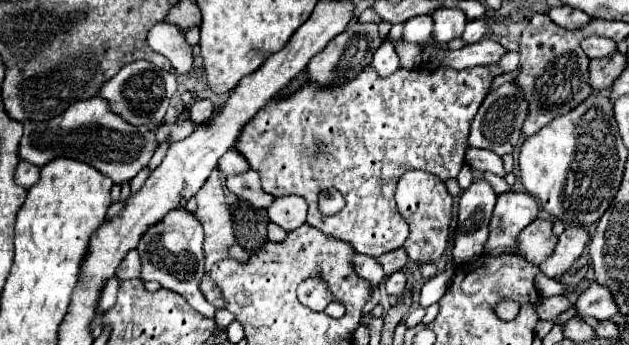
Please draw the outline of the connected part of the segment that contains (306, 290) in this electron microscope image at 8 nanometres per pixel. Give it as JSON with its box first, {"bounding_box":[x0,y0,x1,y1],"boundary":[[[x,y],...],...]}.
{"bounding_box":[298,279,332,311],"boundary":[[[306,279],[298,285],[298,301],[312,311],[324,311],[326,305],[332,301],[332,295],[330,289],[326,289],[324,281]]]}

